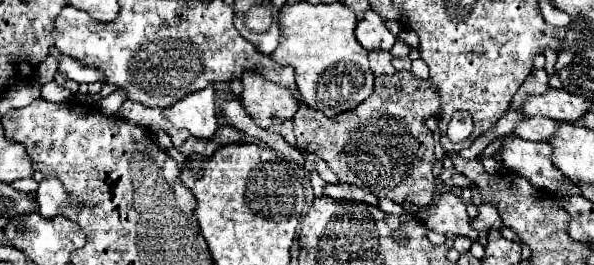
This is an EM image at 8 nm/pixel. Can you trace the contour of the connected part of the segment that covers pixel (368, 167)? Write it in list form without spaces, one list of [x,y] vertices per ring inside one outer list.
[[[397,71],[393,75],[379,75],[375,77],[375,89],[369,99],[365,99],[359,107],[335,115],[325,117],[323,113],[307,107],[305,103],[299,107],[299,111],[293,117],[293,129],[297,137],[297,147],[303,153],[315,153],[323,161],[327,161],[329,169],[339,177],[343,183],[351,183],[361,187],[363,191],[375,195],[375,197],[387,197],[395,203],[411,201],[419,211],[425,211],[433,197],[433,133],[429,127],[425,127],[425,121],[431,117],[437,117],[441,109],[439,93],[435,89],[435,83],[431,79],[417,79],[411,71]]]

